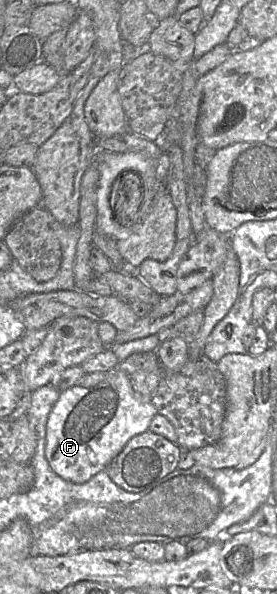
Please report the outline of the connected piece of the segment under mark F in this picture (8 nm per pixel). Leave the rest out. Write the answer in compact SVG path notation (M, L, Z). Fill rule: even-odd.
M119 367L107 372L105 379L94 387L62 390L47 422L46 460L62 479L84 484L104 471L131 438L147 431L156 414L151 400L136 394L130 376Z

